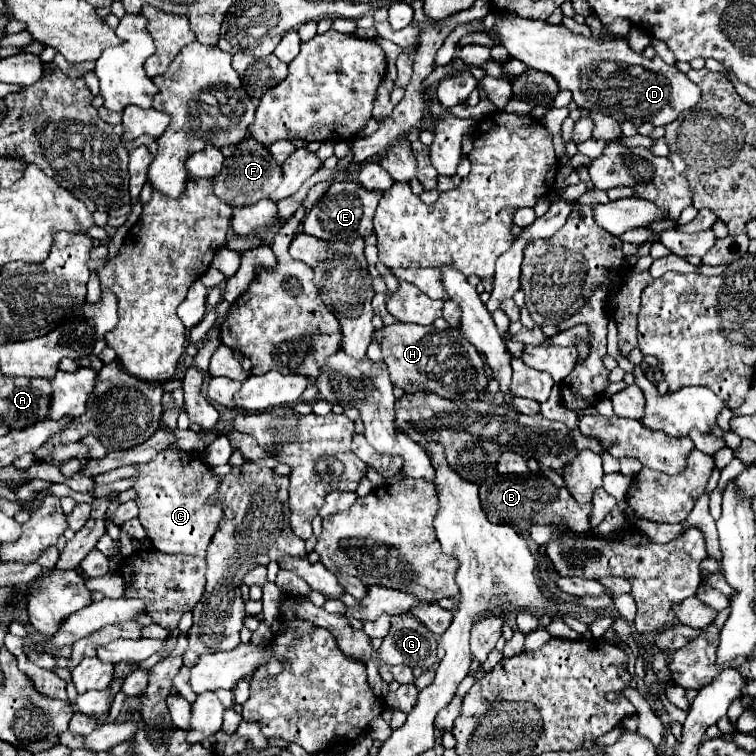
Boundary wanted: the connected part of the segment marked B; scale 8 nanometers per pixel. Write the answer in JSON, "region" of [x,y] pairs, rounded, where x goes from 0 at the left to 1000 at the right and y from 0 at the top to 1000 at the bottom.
{"region":[[[716,620],[713,626],[694,626],[694,628],[660,628],[649,631],[634,642],[636,671],[652,692],[676,694],[684,705],[697,702],[702,694],[729,694],[747,689],[758,702],[771,705],[782,702],[779,697],[779,676],[782,665],[763,665],[753,647],[747,644],[745,628],[737,623]]]}

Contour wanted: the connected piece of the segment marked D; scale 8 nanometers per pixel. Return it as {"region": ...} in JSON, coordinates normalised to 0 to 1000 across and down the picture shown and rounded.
{"region":[[[663,17],[657,33],[647,44],[660,46],[665,62],[697,89],[731,99],[742,118],[758,123],[758,134],[769,144],[795,147],[819,163],[835,160],[840,168],[853,160],[866,168],[882,165],[927,131],[925,115],[893,86],[882,86],[872,73],[853,78],[848,70],[837,67],[827,52],[790,57],[782,49],[753,41],[747,33],[726,33],[679,17]]]}

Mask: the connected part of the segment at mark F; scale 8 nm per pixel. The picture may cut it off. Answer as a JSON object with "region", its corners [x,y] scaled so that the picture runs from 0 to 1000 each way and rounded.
{"region":[[[324,184],[313,192],[311,205],[300,208],[295,216],[295,224],[287,234],[282,234],[282,253],[306,274],[324,274],[335,271],[351,261],[356,261],[372,242],[372,221],[353,205],[351,192],[340,189],[337,184]]]}

